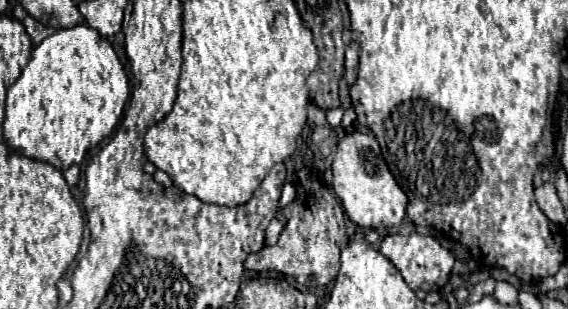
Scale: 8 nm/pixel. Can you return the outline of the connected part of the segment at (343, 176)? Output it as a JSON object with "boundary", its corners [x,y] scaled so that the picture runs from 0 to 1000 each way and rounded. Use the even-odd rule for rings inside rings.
{"boundary":[[[616,430],[606,450],[599,450],[595,489],[585,528],[585,560],[588,560],[585,605],[595,644],[602,650],[602,670],[616,702],[616,715],[623,715],[634,735],[662,741],[673,761],[680,761],[683,741],[701,735],[708,722],[715,696],[718,638],[690,573],[658,437]]]}

